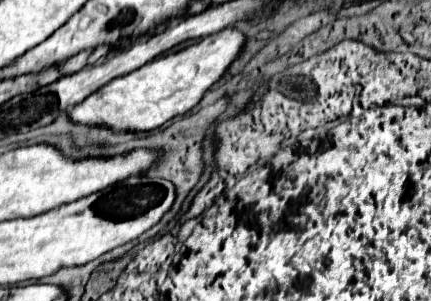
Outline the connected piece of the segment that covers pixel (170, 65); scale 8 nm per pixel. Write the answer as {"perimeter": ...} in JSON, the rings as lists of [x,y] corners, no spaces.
{"perimeter":[[[229,26],[207,36],[179,52],[165,54],[153,62],[111,80],[83,102],[71,108],[69,120],[81,126],[103,126],[113,132],[149,132],[163,126],[173,116],[189,112],[203,94],[223,76],[227,66],[237,58],[245,44],[245,36],[237,26]]]}

